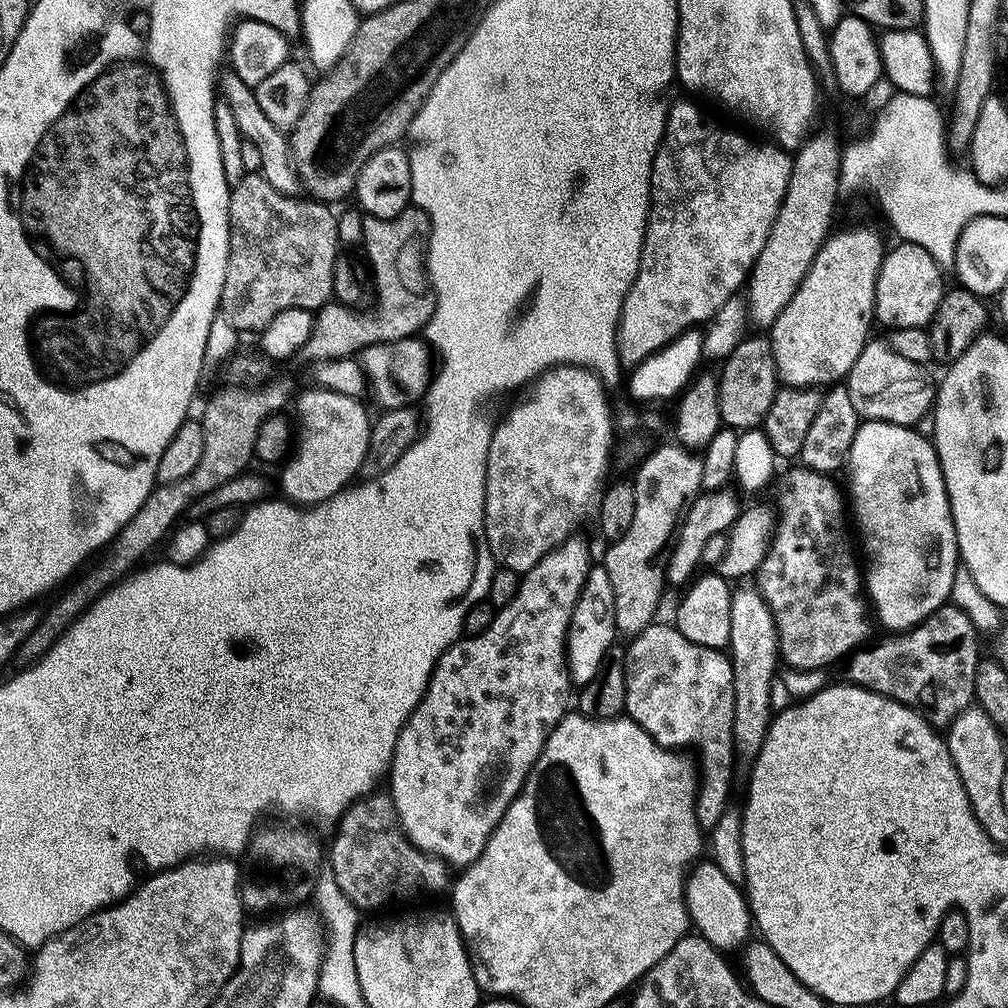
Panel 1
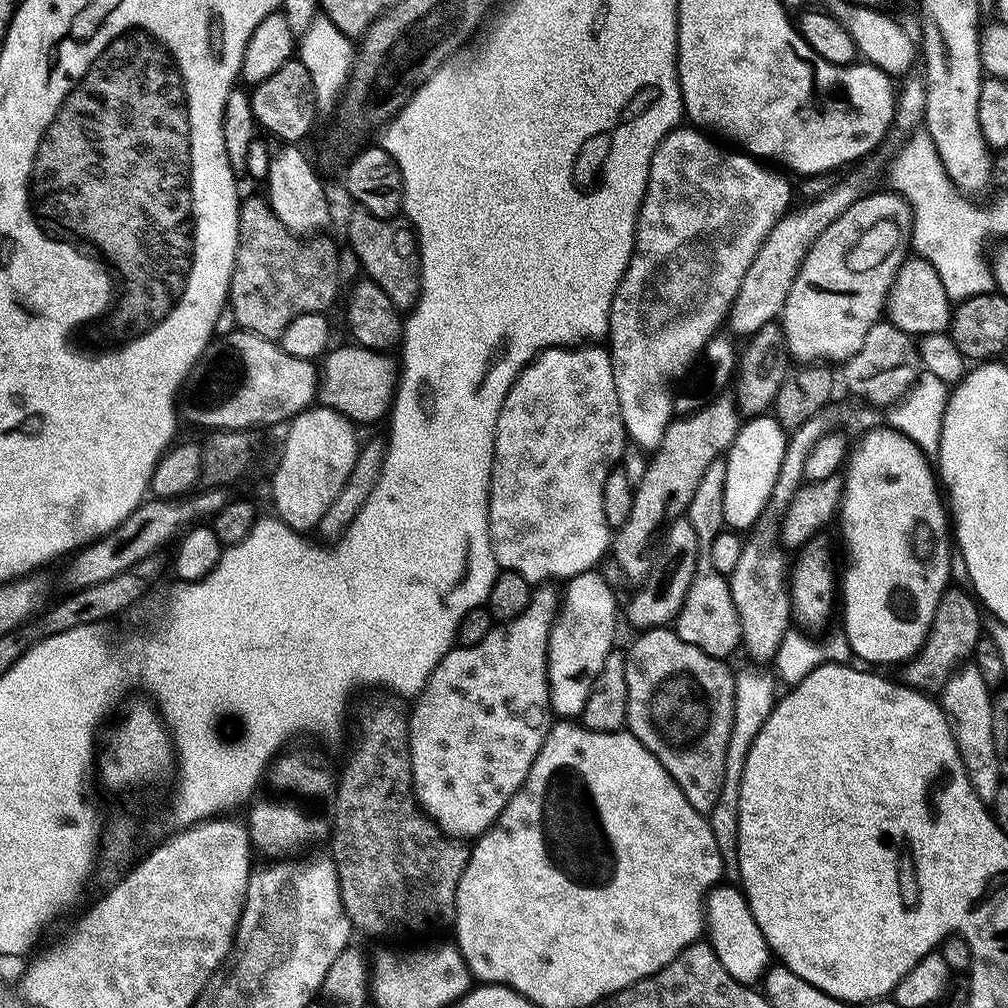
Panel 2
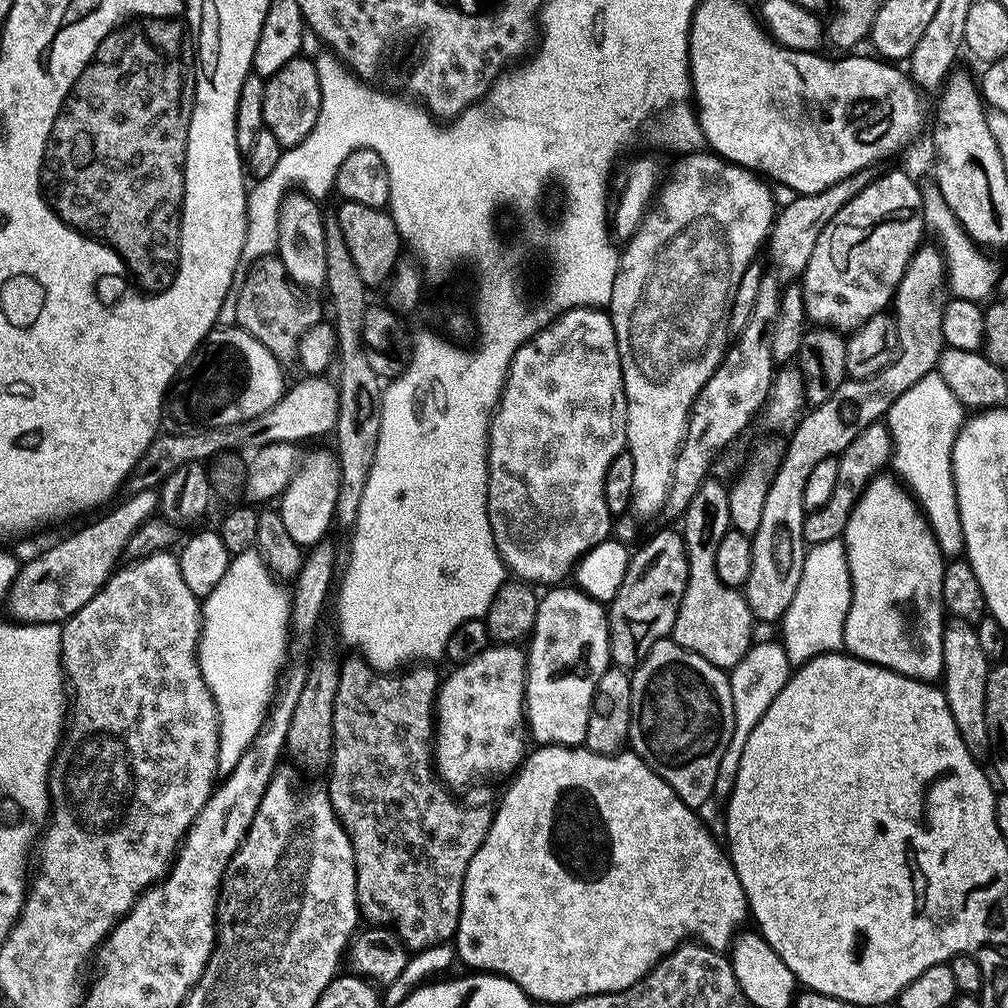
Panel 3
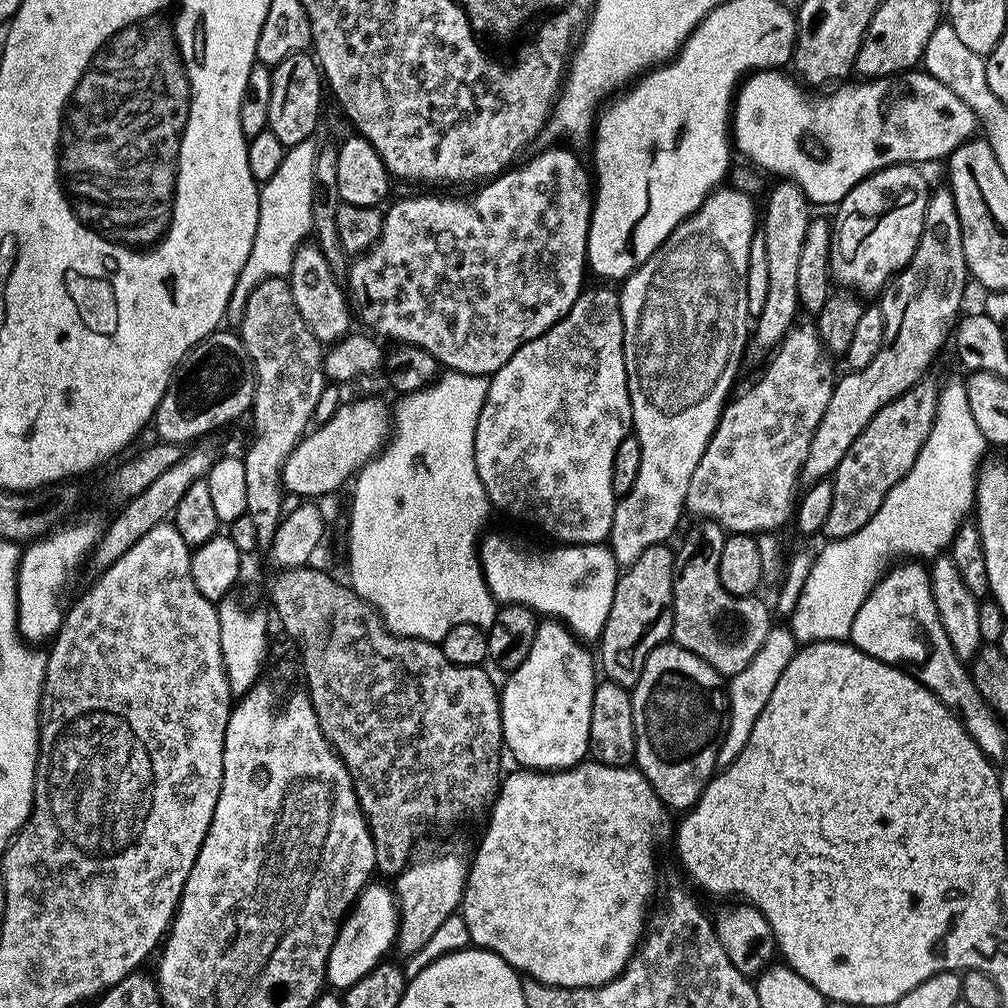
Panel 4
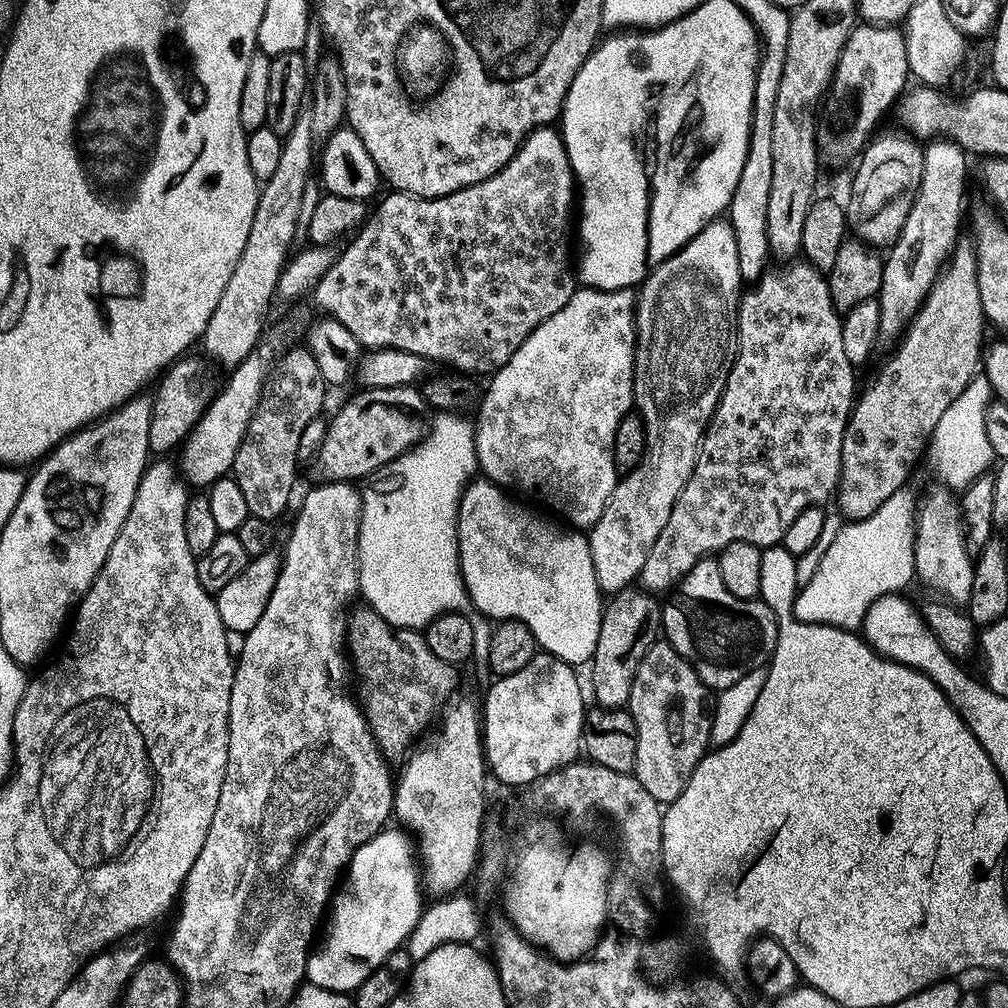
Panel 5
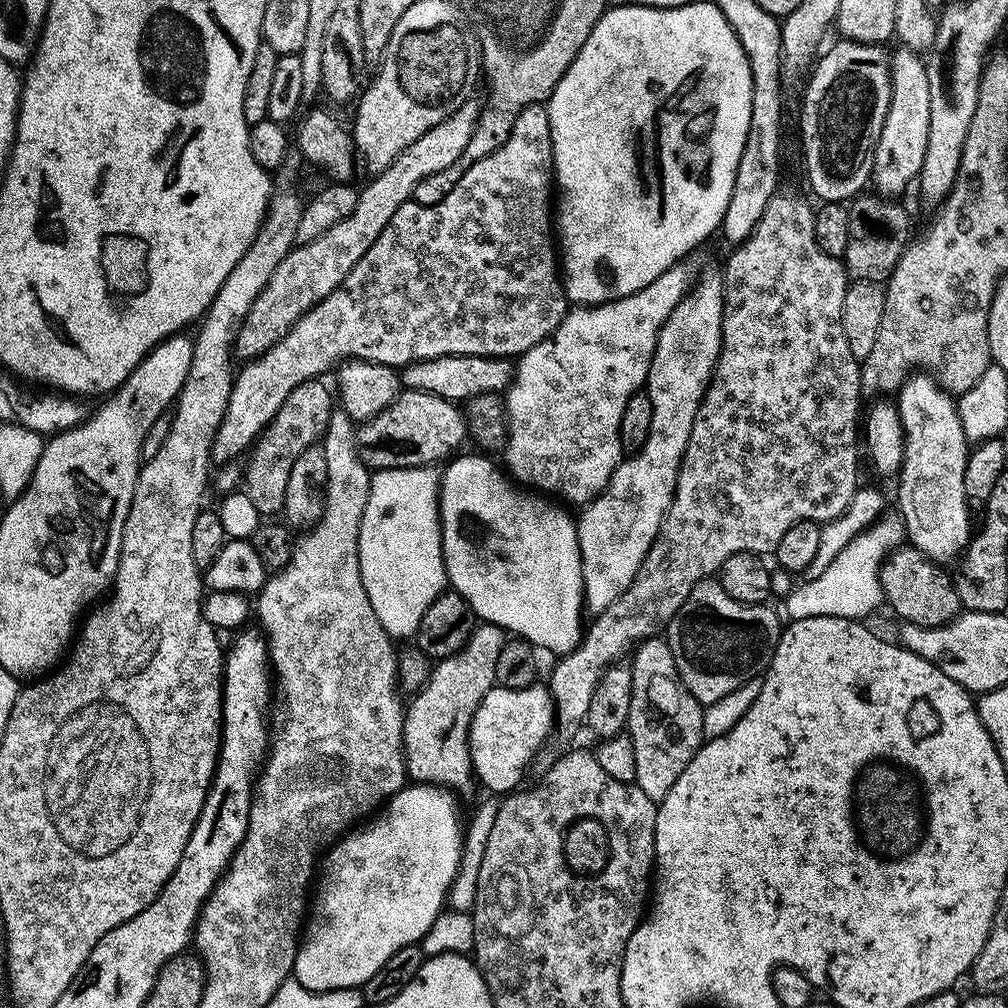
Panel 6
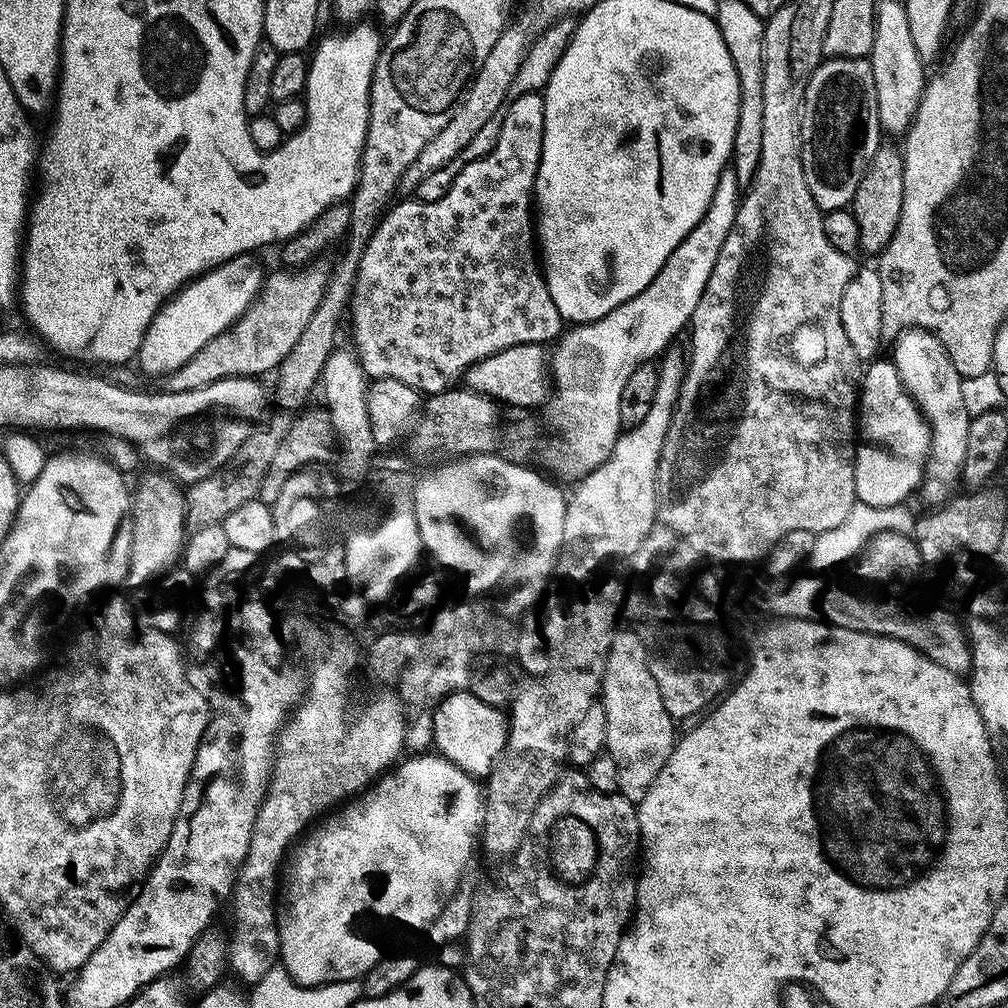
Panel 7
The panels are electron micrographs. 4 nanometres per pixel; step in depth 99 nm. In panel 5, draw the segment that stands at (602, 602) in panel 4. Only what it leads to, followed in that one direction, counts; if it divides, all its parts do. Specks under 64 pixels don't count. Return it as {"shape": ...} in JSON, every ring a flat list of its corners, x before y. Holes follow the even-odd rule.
{"shape":[[476,478,465,488,462,498,460,499,460,509,458,510,458,518,456,519,456,529,458,530,458,550,460,551,460,573,464,579,464,585,468,591,468,599,471,607,475,609,479,615,488,617,489,621,499,622,502,620,521,620,526,626,530,626,530,630,534,634,537,645,549,656,557,656,563,664,573,666,587,665,595,654,595,647,598,646,600,617,602,615,602,593,600,591,600,583,596,577,594,570,594,558,590,554,590,546,588,545,588,537,583,531,573,530,571,527,563,526,559,528,552,520,543,520,536,512,531,512,528,508,523,508,520,504,515,504,511,500,513,497,509,495,505,489,499,488,497,484,491,480]]}

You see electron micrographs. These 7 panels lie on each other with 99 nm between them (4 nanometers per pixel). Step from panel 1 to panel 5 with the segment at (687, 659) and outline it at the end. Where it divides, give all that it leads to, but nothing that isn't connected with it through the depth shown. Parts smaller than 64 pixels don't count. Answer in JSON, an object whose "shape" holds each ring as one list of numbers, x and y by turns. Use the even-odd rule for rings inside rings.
{"shape":[[657,642,638,666,626,708,632,713,638,734,635,778,646,786,648,793,654,794,661,806,672,804,686,790,690,774,694,774,698,762,710,748,709,689,685,656,678,655,667,642]]}

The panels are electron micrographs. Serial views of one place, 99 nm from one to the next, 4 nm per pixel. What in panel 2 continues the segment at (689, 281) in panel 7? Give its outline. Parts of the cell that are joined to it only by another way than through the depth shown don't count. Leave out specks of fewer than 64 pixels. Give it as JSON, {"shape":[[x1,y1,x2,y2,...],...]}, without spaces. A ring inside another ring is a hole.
{"shape":[[585,342,567,348,548,348,545,352,538,353,510,386,502,402,502,410,498,414,498,426,494,434,492,481,488,487,490,546,494,550,497,569,522,574,522,578,526,578,526,582,533,586,545,582,567,582,578,574,593,571,610,552,610,545,604,540,604,532,609,527,606,514,602,514,602,486,606,486,606,478,612,473,612,469,621,463,620,455,624,452,624,444,626,445,626,433,622,422,622,410,618,406,618,390,614,390,612,358,607,347,600,347,604,346,596,342]]}

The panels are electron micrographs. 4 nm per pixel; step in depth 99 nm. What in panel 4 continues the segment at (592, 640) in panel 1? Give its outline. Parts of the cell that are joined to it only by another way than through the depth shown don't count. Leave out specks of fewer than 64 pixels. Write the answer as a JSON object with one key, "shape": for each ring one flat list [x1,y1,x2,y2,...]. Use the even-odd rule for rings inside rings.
{"shape":[[541,619,526,662,502,684,499,697,504,748,516,755,517,765,528,770,559,770,572,768,589,755,590,706,594,706,598,668,593,653,591,656,583,647,587,648,561,621]]}

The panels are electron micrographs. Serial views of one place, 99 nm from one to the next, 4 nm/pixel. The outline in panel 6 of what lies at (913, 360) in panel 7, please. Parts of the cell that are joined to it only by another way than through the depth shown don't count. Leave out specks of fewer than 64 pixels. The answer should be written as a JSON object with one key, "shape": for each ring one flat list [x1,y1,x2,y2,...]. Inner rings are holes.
{"shape":[[912,374,901,386,895,405,900,414,900,429,904,431,904,460,900,463,898,473,900,485,896,488,896,504,900,507,898,515,904,522,907,543,932,561,955,561,970,539,970,527,968,528,970,511,963,485,970,442,964,437,956,400,931,376]]}

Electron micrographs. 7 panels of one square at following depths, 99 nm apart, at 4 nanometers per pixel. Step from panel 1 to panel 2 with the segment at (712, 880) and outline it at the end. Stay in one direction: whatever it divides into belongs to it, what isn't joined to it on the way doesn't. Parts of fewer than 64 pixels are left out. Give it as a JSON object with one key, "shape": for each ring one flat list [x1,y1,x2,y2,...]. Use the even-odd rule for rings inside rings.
{"shape":[[724,887,713,888,704,902,706,940,712,945,714,954,718,954,718,962,726,966,726,974,730,974,730,978,738,982,752,986,770,967,770,949,758,922,754,922,754,914,743,891,739,887]]}

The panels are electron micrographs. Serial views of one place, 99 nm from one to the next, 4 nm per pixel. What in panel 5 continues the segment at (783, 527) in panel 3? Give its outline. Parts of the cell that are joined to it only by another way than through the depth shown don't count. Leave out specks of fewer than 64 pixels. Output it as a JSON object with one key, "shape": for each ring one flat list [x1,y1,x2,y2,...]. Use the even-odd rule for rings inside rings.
{"shape":[[936,138,924,148,920,189,914,206,895,244,887,249,884,281,880,287,880,335,899,337,912,323,928,291,944,271,960,236,960,219,965,219,964,183,968,180,968,160,964,149,947,138]]}

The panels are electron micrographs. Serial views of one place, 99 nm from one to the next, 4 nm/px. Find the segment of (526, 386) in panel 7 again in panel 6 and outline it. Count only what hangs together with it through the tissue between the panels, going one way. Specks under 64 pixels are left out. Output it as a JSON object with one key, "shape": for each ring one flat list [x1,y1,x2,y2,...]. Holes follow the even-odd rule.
{"shape":[[439,356,404,365,398,377,405,389,429,392,453,402,467,402,478,394,503,393,512,382,513,371,513,361,502,356]]}

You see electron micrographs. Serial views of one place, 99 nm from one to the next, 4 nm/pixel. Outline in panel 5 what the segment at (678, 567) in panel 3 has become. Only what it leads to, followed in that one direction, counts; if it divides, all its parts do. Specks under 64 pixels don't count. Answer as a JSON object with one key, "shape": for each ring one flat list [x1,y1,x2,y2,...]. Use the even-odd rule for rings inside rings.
{"shape":[[629,586,607,601,600,617,598,646,590,661,595,703,602,708,624,708,642,658,662,632,662,604,653,593]]}

